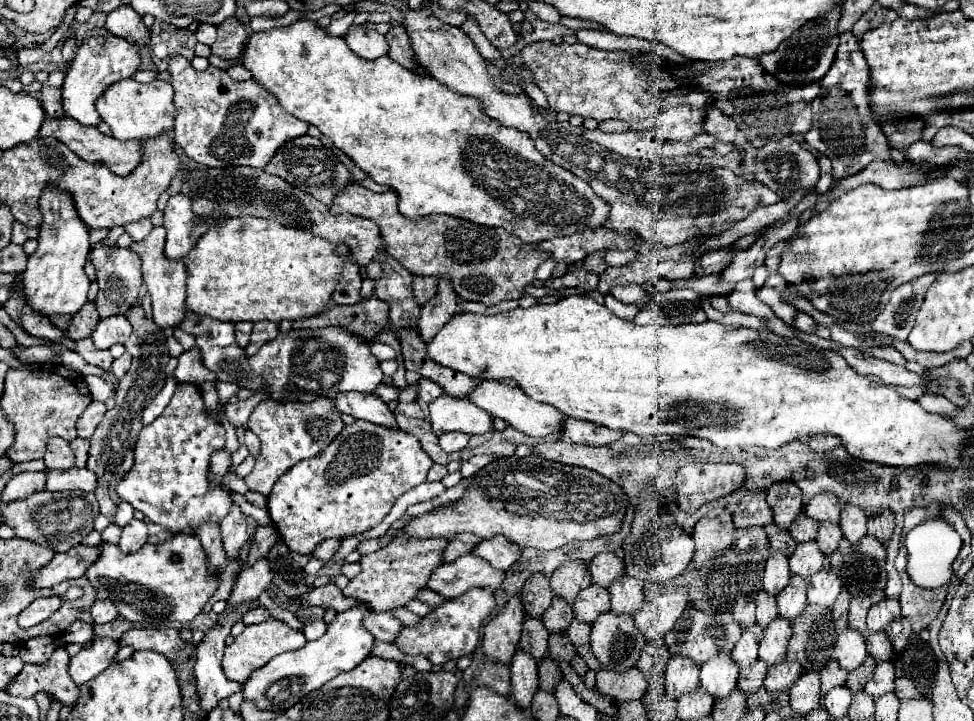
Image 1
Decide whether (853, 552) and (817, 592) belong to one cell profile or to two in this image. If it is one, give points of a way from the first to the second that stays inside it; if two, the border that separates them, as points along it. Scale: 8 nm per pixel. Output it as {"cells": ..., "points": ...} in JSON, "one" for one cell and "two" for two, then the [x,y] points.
{"cells":"two","points":[[830,566],[834,570],[834,573],[836,573],[836,575],[841,579],[843,588]]}

